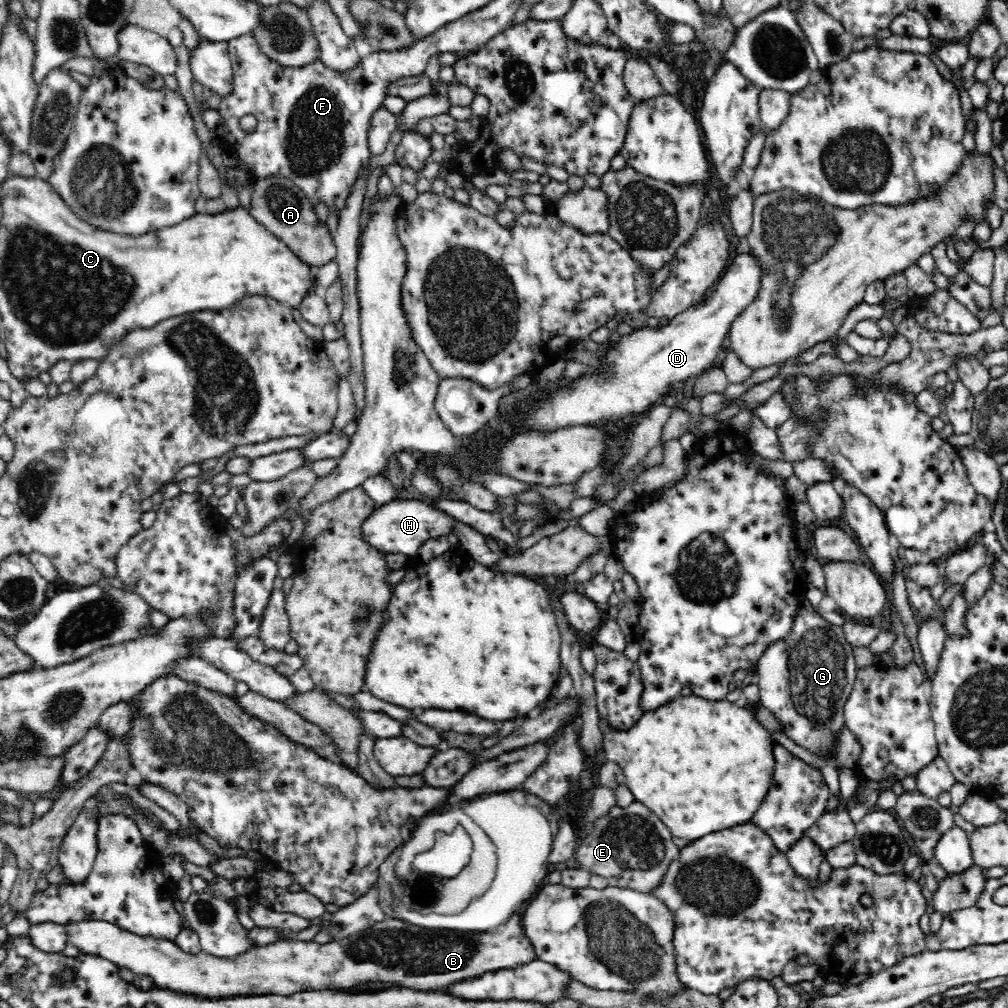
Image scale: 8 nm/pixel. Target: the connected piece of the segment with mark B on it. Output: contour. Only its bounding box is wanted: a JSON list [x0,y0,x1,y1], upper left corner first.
[60,916,536,1001]

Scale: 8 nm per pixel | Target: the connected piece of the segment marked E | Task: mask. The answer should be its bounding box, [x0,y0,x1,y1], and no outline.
[570,801,681,893]

